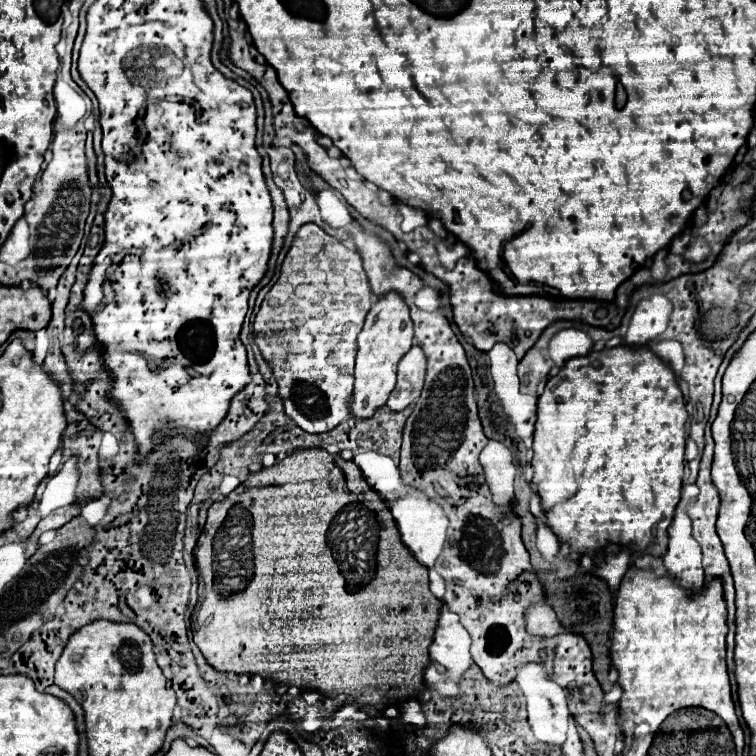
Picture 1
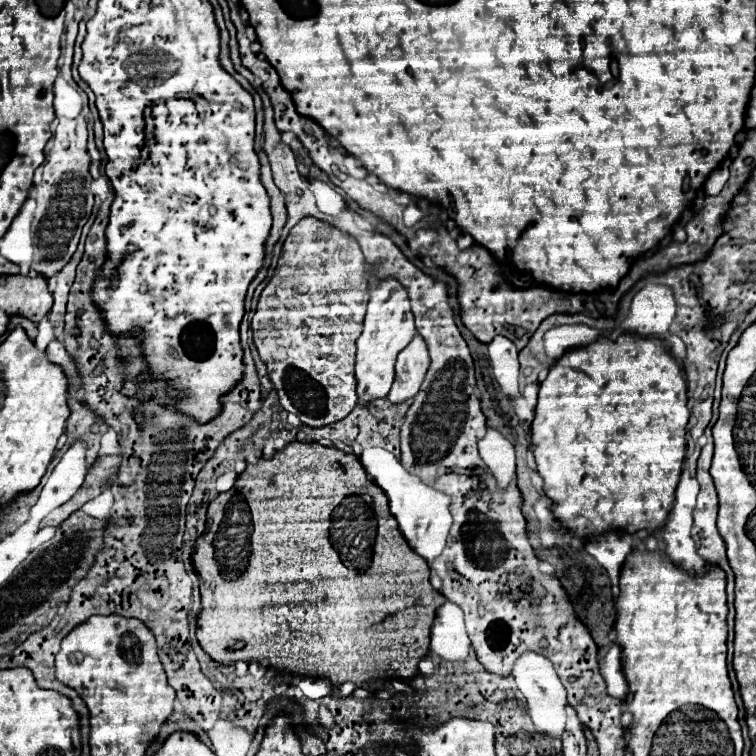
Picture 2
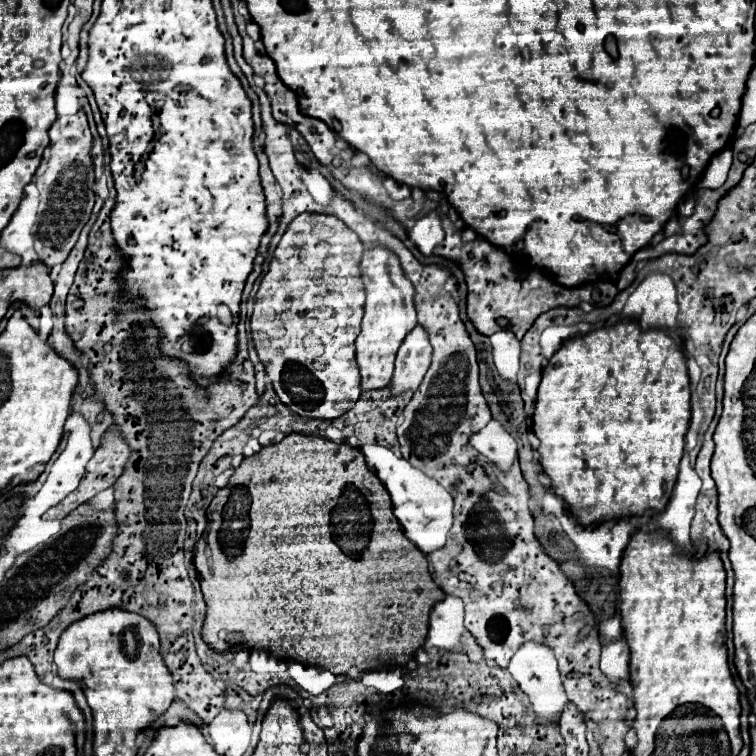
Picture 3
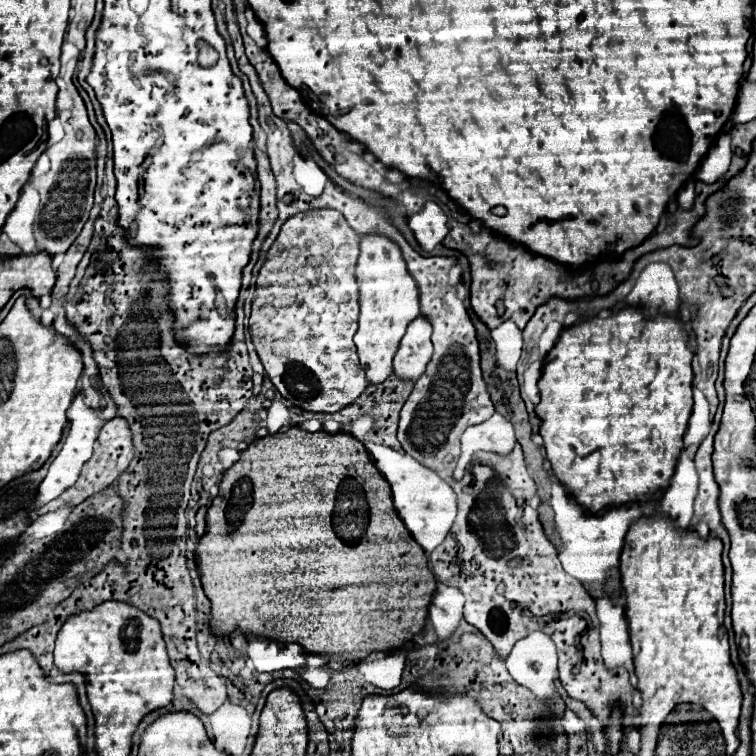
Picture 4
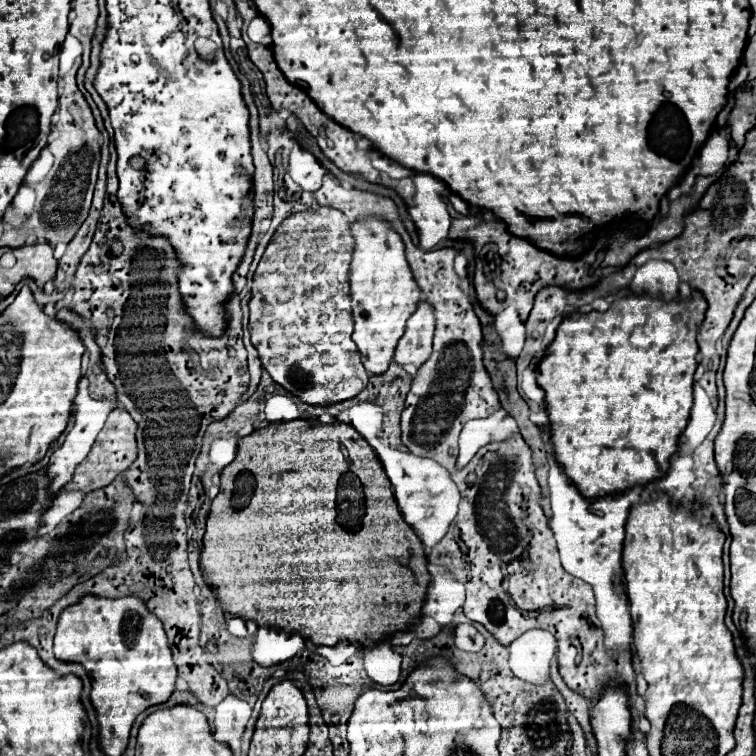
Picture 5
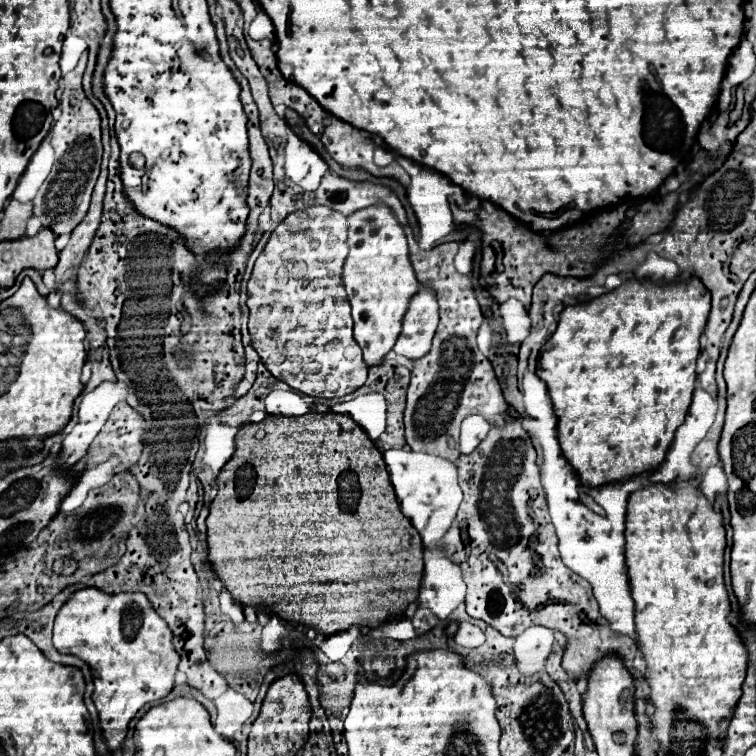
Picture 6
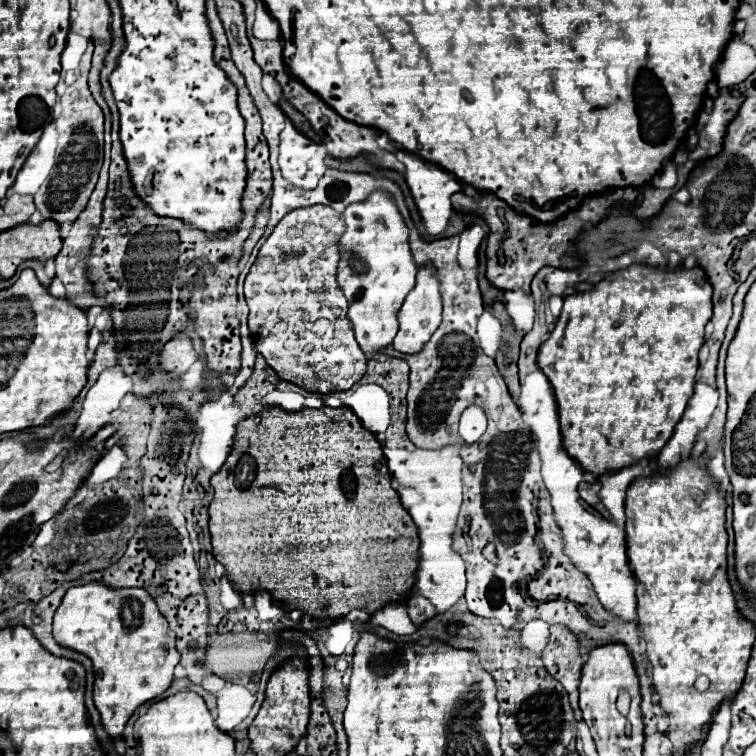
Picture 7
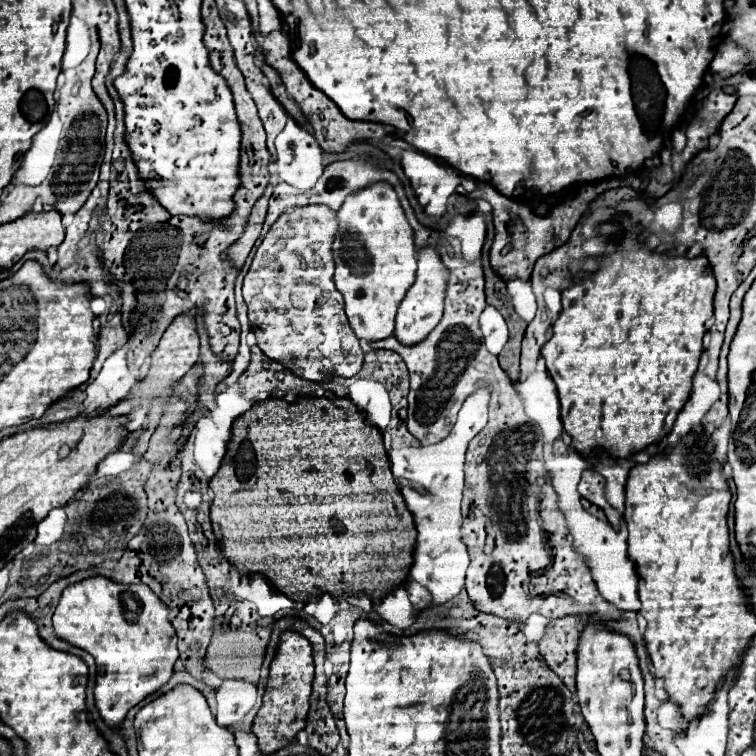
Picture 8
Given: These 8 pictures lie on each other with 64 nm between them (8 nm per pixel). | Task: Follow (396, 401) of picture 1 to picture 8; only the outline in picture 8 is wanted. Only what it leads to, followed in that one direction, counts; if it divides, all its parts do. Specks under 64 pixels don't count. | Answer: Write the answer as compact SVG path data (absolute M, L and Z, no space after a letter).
M422 248L418 252L418 272L414 286L406 292L404 300L400 302L398 314L396 314L396 332L394 338L404 346L414 346L422 342L440 322L442 308L444 308L444 292L446 292L446 276L448 270L444 264L440 264L440 256L434 248Z

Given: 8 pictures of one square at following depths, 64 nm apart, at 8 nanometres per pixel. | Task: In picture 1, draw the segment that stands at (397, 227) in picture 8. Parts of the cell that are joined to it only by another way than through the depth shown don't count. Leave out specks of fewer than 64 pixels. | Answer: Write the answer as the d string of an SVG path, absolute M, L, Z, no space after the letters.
M386 294L378 302L374 302L372 310L366 316L366 324L358 334L358 356L356 356L356 382L352 392L350 414L356 420L372 418L374 412L386 406L390 392L396 386L396 366L400 358L412 348L412 320L408 314L408 306L400 300L398 294Z

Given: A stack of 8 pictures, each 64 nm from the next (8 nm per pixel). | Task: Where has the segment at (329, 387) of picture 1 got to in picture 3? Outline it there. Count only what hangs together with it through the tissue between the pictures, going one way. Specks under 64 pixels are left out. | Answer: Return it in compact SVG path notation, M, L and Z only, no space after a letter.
M300 214L282 236L268 274L264 274L250 318L252 340L266 374L292 414L314 420L334 420L346 414L360 398L360 374L354 358L354 340L364 316L364 284L360 278L360 238L342 220L326 214Z

